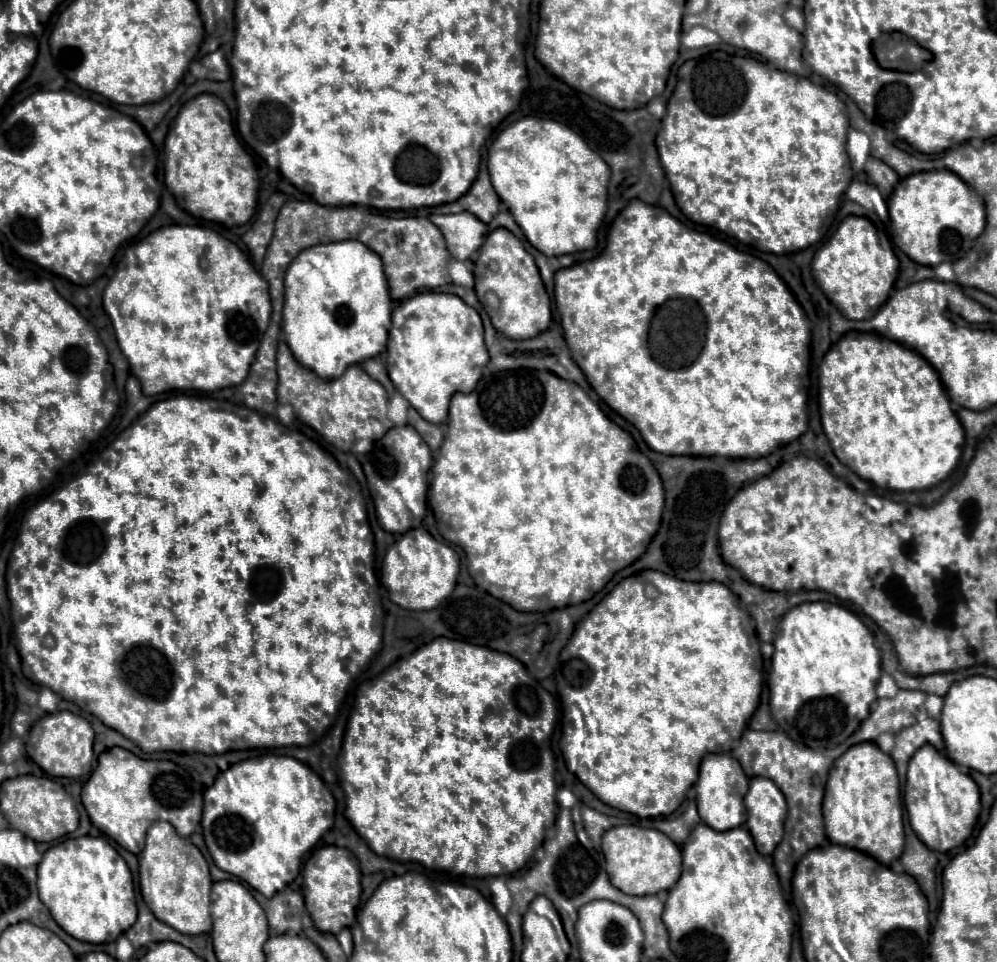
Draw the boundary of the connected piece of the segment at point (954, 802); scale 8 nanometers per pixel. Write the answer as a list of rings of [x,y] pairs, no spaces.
[[[929,744],[919,748],[909,762],[903,800],[915,834],[923,844],[937,852],[947,852],[961,846],[971,836],[981,812],[977,782],[963,774],[947,756],[939,754]]]

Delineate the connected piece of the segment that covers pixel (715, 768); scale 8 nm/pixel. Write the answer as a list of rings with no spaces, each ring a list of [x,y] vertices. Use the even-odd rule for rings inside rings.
[[[707,754],[701,762],[697,790],[697,808],[701,820],[715,830],[731,830],[745,824],[745,804],[743,798],[749,788],[749,778],[745,776],[741,764],[731,754]]]

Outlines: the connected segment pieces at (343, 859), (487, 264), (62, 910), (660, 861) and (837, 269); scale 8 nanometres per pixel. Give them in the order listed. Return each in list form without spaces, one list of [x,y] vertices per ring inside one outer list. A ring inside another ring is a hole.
[[[325,845],[313,850],[303,870],[303,898],[313,924],[321,932],[337,934],[355,924],[355,908],[361,898],[361,872],[357,858],[339,846]]]
[[[497,228],[493,232],[487,234],[483,246],[479,248],[479,256],[475,260],[475,292],[479,296],[479,302],[483,304],[485,312],[489,314],[491,318],[491,324],[493,328],[505,336],[505,338],[511,338],[511,340],[527,340],[527,338],[535,338],[537,334],[545,332],[551,324],[551,300],[545,292],[545,286],[543,286],[543,280],[539,276],[539,270],[535,266],[535,260],[533,256],[523,248],[521,240],[515,238],[507,228]],[[491,294],[497,298],[497,306],[493,308],[493,298]]]
[[[69,838],[51,846],[39,862],[39,898],[55,922],[81,942],[101,944],[117,940],[137,920],[133,878],[127,862],[107,838]]]
[[[635,824],[613,826],[603,834],[603,854],[606,871],[613,886],[631,896],[657,894],[673,888],[673,882],[681,876],[681,850],[663,832],[653,828],[641,828]]]
[[[847,216],[837,232],[817,250],[812,270],[825,296],[849,320],[867,320],[889,298],[899,272],[899,262],[885,231],[861,216]]]

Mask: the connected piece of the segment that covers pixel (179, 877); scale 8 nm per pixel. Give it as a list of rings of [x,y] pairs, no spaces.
[[[153,822],[147,830],[147,842],[139,854],[139,882],[141,894],[149,910],[161,922],[183,934],[211,932],[211,876],[209,866],[189,838],[181,838],[169,822]]]

